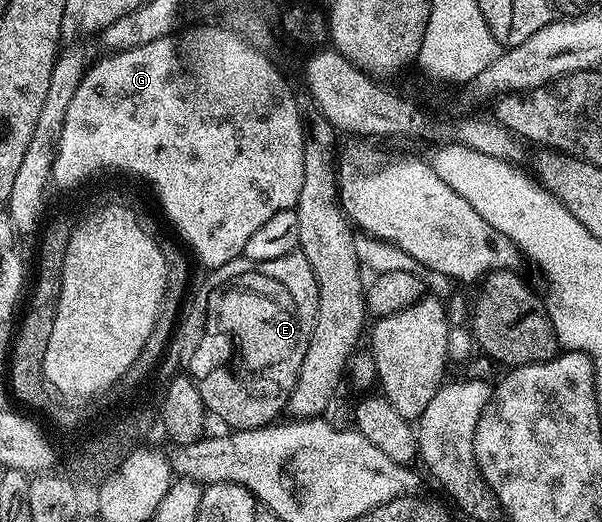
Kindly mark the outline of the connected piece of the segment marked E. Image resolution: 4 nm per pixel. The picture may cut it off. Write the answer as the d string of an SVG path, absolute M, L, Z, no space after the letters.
M299 249L286 257L263 263L268 295L260 295L259 266L249 266L249 271L240 271L237 275L236 269L236 263L227 263L207 272L208 280L197 289L196 300L187 304L186 314L178 327L178 339L180 335L183 370L196 384L205 408L211 414L213 411L222 422L229 423L229 428L245 431L269 426L281 418L280 410L283 412L287 408L288 398L292 396L302 369L302 357L306 357L306 349L310 345L318 313L319 291L314 269Z

